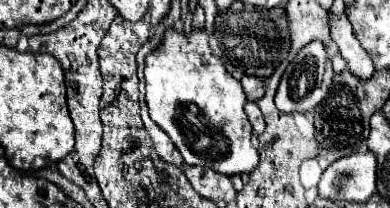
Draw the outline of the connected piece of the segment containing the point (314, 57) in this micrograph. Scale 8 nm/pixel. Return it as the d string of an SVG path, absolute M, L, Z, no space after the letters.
M319 40L309 42L307 46L303 46L297 56L293 58L293 62L287 66L277 96L275 96L275 104L281 112L307 112L313 110L317 106L317 102L321 102L321 98L325 98L325 94L329 92L333 80L333 70L331 70L331 60L325 52L325 46Z

